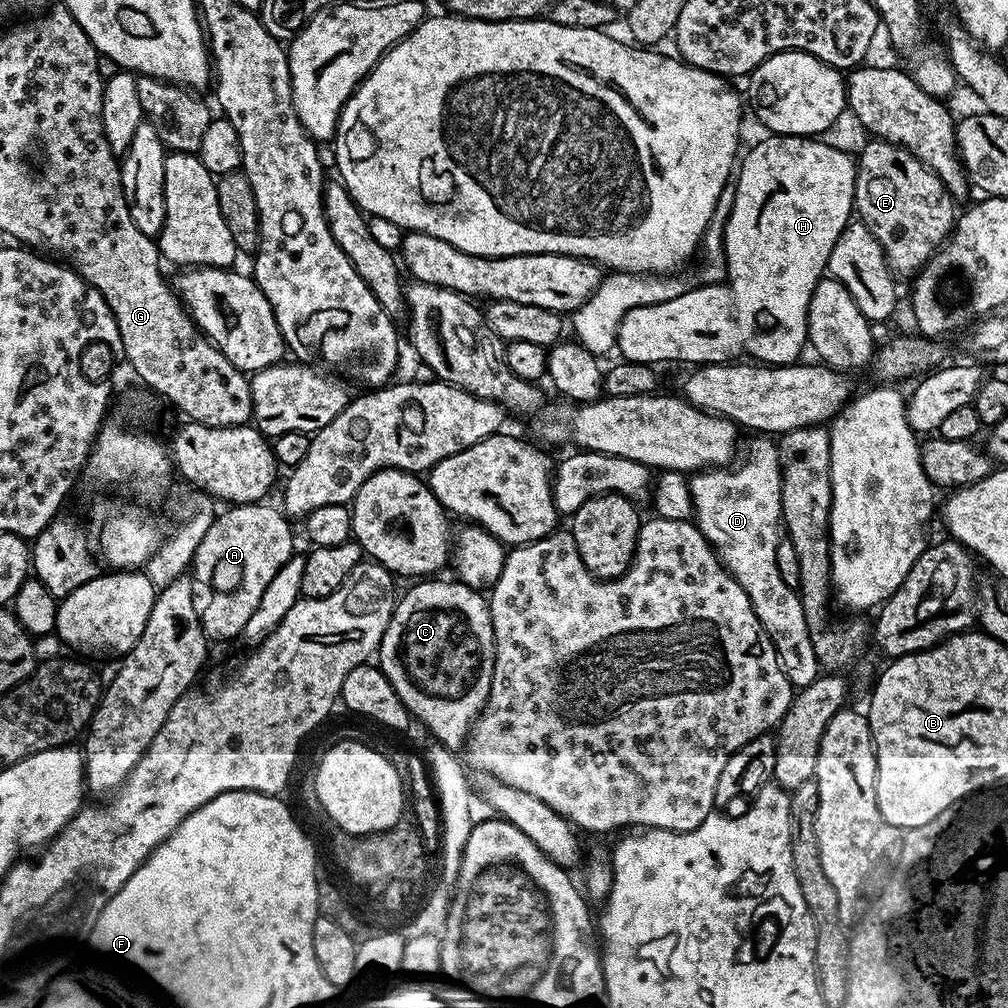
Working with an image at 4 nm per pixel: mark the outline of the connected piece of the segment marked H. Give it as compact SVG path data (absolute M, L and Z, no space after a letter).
M775 134L765 135L765 140L760 140L748 153L743 153L738 164L738 175L735 177L736 197L734 198L734 210L730 210L730 218L726 222L724 231L724 254L728 265L726 283L704 284L696 288L689 287L678 298L670 298L670 302L658 302L650 306L635 308L626 318L622 318L620 329L616 335L616 348L619 355L626 360L633 360L639 364L649 366L661 366L667 360L681 360L687 366L699 366L701 364L723 364L735 361L745 352L745 357L753 361L769 366L778 364L794 364L801 359L800 351L804 344L809 343L808 339L808 307L810 298L818 286L818 282L825 275L830 258L830 250L834 250L834 242L842 234L842 230L853 219L854 205L856 202L856 166L857 161L850 153L828 146L820 138L810 136L778 136Z

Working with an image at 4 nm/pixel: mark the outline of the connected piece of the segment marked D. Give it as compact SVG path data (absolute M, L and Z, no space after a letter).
M756 434L751 438L752 445L749 446L748 457L744 461L741 459L735 466L709 468L695 473L691 477L688 493L692 496L692 511L696 527L712 545L721 564L735 578L738 586L746 590L754 606L754 614L758 614L762 626L772 640L772 645L776 647L780 665L784 667L788 681L793 689L799 690L810 686L810 682L819 678L822 674L822 665L820 659L814 654L814 642L810 638L806 614L802 610L800 593L782 580L775 561L775 550L782 537L783 517L780 450L777 441L771 435Z

